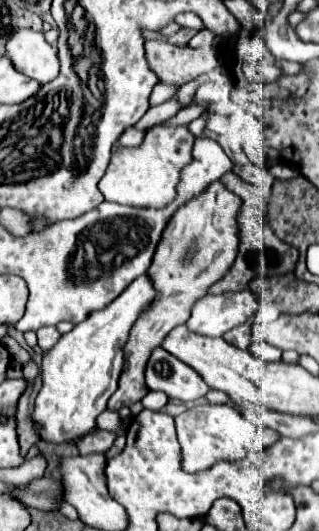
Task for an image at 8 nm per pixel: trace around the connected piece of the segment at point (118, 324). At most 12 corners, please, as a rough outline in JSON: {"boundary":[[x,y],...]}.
{"boundary":[[143,274],[43,354],[31,414],[43,442],[97,426],[129,330]]}

